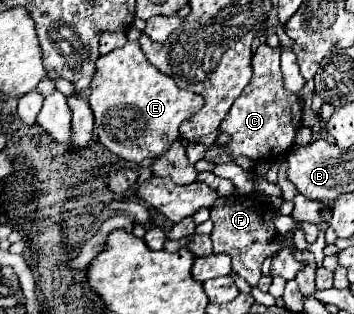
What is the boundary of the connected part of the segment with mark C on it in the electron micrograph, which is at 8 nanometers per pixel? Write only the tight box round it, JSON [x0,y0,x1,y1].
[206,45,302,163]

